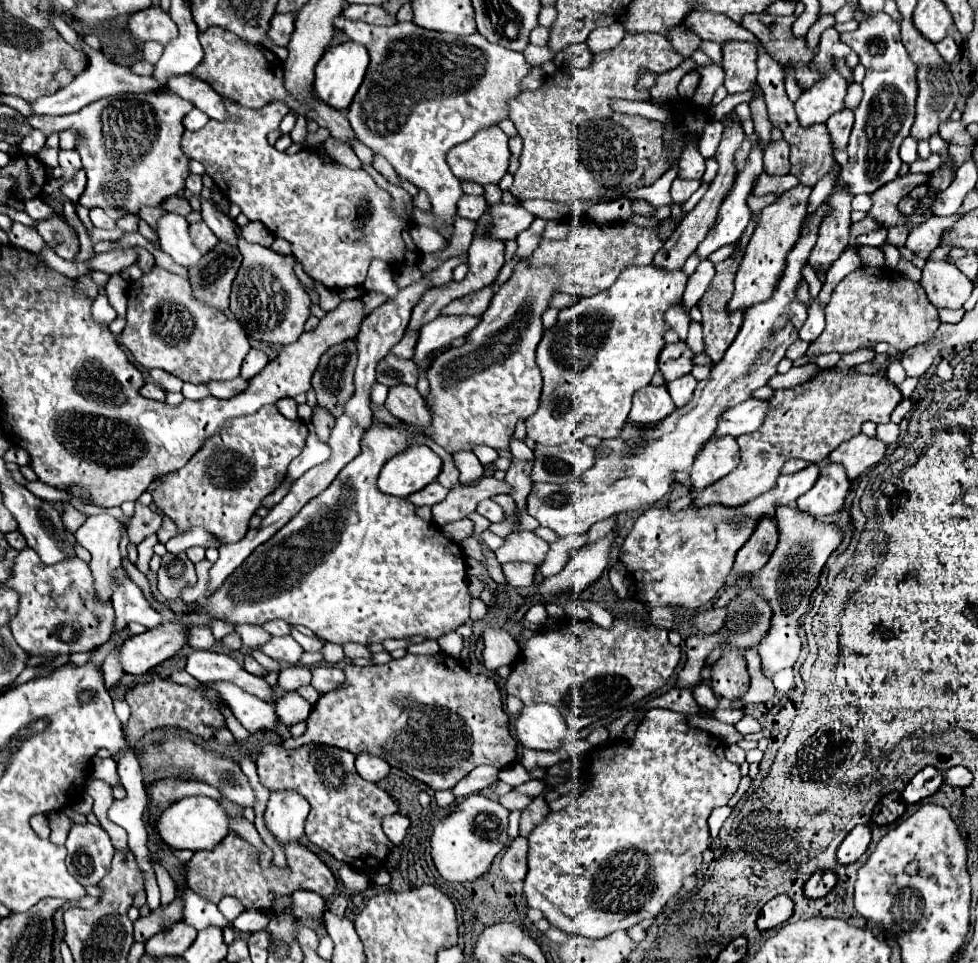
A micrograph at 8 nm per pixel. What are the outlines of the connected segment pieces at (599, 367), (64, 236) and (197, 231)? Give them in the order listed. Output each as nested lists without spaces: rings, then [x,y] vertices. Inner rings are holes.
[[[628,264],[608,290],[602,290],[592,298],[582,298],[560,310],[556,324],[544,330],[536,350],[536,364],[542,372],[544,388],[538,410],[526,420],[526,436],[544,446],[556,446],[570,438],[584,440],[586,436],[618,438],[630,414],[634,392],[648,386],[658,370],[658,356],[666,346],[664,334],[670,330],[664,314],[670,306],[682,300],[686,282],[688,276],[682,270],[670,272],[656,264]]]
[[[52,214],[52,218],[42,220],[36,224],[38,234],[44,238],[44,242],[60,256],[66,260],[74,260],[80,242],[76,230],[66,222],[62,214]]]
[[[196,222],[190,224],[190,238],[194,242],[194,246],[200,250],[200,254],[208,254],[212,250],[212,246],[218,244],[218,238],[214,236],[214,232],[206,226],[206,222]]]

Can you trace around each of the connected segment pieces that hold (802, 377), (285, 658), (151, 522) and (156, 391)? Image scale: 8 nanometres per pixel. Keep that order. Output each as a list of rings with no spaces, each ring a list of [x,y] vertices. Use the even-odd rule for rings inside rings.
[[[806,364],[806,366],[800,366],[800,368],[790,368],[785,374],[776,373],[770,380],[768,380],[768,386],[772,390],[790,389],[806,380],[810,380],[812,376],[816,376],[820,368],[816,364]]]
[[[282,636],[282,638],[272,638],[268,644],[260,648],[266,656],[278,660],[278,662],[288,662],[288,664],[298,664],[302,656],[302,646],[292,638],[292,636]]]
[[[136,504],[134,516],[130,518],[130,522],[126,524],[128,530],[128,538],[134,546],[138,546],[138,542],[142,542],[146,536],[158,532],[158,528],[162,526],[162,518],[160,514],[152,512],[148,506],[140,506]]]
[[[148,382],[148,384],[144,384],[144,386],[140,388],[140,394],[142,394],[144,398],[158,400],[158,402],[164,402],[164,398],[166,398],[166,392],[164,392],[160,386],[156,386],[154,382]]]

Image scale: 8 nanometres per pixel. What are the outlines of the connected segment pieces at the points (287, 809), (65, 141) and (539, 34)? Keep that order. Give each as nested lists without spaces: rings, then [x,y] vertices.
[[[280,790],[270,794],[266,808],[266,828],[272,836],[284,844],[292,840],[302,840],[304,822],[310,812],[310,804],[294,790]]]
[[[62,130],[60,132],[60,148],[68,150],[68,148],[76,148],[80,134],[76,130]]]
[[[536,26],[536,28],[532,30],[532,34],[530,34],[530,44],[534,44],[534,46],[546,46],[548,38],[550,38],[550,28]]]

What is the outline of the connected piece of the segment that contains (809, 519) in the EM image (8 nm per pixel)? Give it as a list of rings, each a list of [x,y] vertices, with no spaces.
[[[782,506],[776,514],[776,526],[778,546],[772,552],[768,564],[760,570],[760,574],[754,574],[754,578],[748,582],[748,586],[772,606],[770,630],[764,634],[758,646],[762,668],[768,676],[774,676],[782,668],[794,666],[794,662],[798,660],[802,646],[798,636],[798,620],[808,608],[810,594],[818,586],[818,578],[826,560],[844,538],[842,526],[834,522],[818,522],[814,516],[798,510],[796,506]]]

